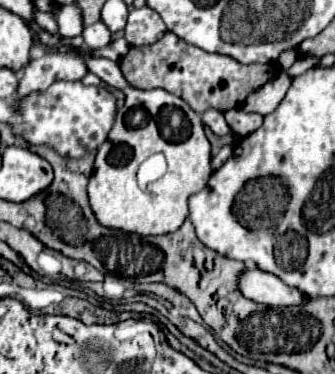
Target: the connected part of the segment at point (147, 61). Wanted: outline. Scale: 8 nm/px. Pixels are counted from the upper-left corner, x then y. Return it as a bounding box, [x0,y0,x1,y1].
[120,32,278,114]

